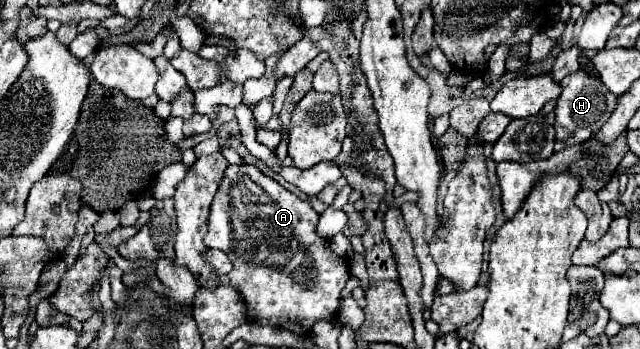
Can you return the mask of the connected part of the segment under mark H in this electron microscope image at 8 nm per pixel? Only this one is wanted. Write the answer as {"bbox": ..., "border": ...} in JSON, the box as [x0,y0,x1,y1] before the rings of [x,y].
{"bbox":[555,70,617,146],"border":[[[583,70],[565,76],[561,80],[561,96],[559,96],[557,106],[555,106],[557,140],[563,140],[571,146],[587,142],[609,120],[611,112],[615,110],[615,102],[617,102],[617,96],[611,94],[599,80],[591,78]]]}

